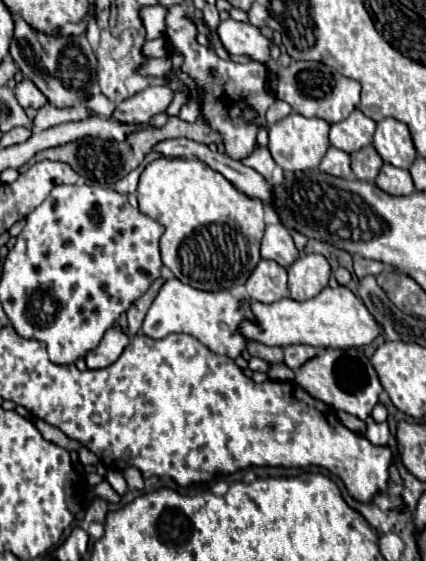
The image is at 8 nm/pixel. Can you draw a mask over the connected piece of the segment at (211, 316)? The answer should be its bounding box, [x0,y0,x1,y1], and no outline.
[142,278,256,358]

